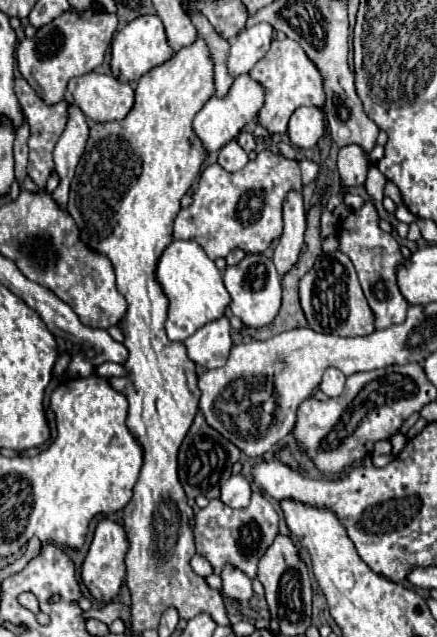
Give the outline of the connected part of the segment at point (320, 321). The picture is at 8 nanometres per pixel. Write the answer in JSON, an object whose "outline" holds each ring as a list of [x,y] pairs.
{"outline":[[[342,251],[318,255],[314,267],[300,279],[300,305],[310,329],[318,333],[364,337],[374,331],[374,317],[358,283],[356,269]]]}

